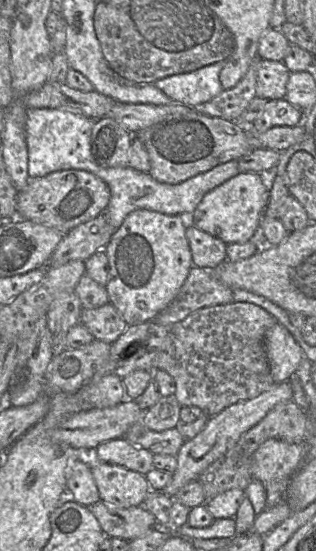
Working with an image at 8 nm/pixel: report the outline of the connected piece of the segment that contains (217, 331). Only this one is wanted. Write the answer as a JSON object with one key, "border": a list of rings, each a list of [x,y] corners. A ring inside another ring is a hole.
{"border":[[[231,302],[198,309],[184,320],[171,326],[172,345],[158,353],[153,362],[153,371],[165,370],[176,384],[175,396],[183,406],[197,406],[212,417],[223,409],[257,397],[274,385],[264,345],[266,331],[276,324],[273,315],[248,302]]]}

